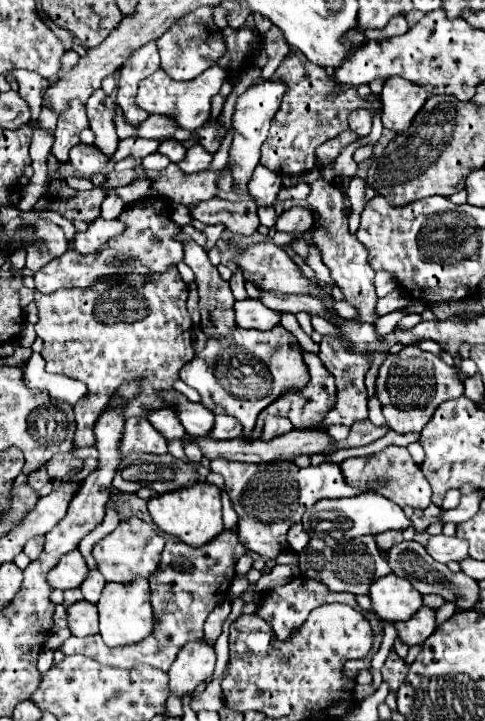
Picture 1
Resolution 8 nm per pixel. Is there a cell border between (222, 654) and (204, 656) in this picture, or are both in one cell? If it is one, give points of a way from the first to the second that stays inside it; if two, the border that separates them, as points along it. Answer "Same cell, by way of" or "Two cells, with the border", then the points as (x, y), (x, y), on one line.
Two cells, with the border (204, 683), (206, 679), (213, 674), (217, 661), (214, 642)

